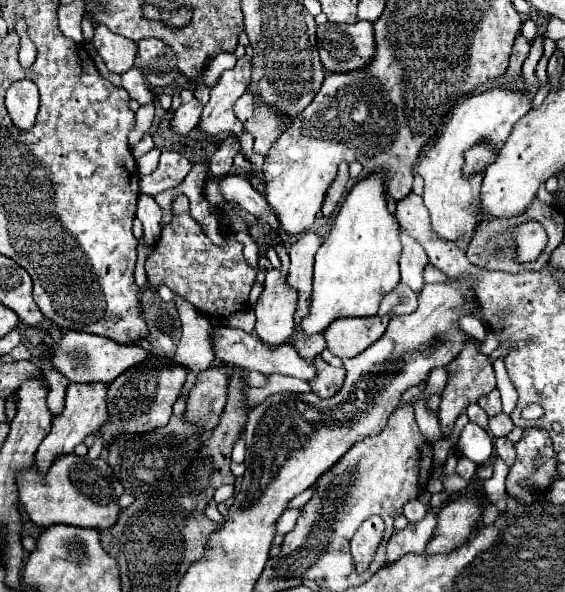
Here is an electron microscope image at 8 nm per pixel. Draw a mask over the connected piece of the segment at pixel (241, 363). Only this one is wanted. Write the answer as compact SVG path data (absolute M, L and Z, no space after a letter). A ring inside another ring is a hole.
M217 327L215 331L211 331L211 341L213 341L213 353L219 361L223 361L225 365L233 365L233 367L243 367L247 371L259 371L263 375L271 375L271 373L281 373L281 375L291 375L291 377L299 377L305 381L313 379L313 361L311 359L301 359L299 353L295 351L293 345L285 343L281 347L267 347L265 343L261 343L255 335L245 333L241 329L231 329L231 327Z

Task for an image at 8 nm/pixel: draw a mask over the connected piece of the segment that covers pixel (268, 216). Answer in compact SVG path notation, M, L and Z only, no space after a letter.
M225 175L223 179L219 179L219 191L225 197L225 201L239 203L245 211L249 211L251 215L261 215L273 229L277 229L273 213L269 211L269 207L265 203L265 197L261 193L257 193L245 177Z

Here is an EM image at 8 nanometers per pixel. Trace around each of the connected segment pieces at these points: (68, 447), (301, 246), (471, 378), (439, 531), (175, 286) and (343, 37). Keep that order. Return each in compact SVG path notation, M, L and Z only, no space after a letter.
M69 383L67 385L65 411L53 419L51 433L45 437L45 441L39 445L39 449L35 453L35 465L37 465L39 473L47 473L57 457L73 453L77 443L81 443L87 435L95 433L105 423L105 419L109 417L105 395L107 395L107 385L103 385L103 383L81 383L81 385Z
M311 231L305 235L299 235L297 241L291 243L289 247L289 257L291 257L291 269L289 269L289 287L297 291L297 309L295 309L295 329L301 331L301 321L309 313L309 301L311 301L311 279L313 279L313 257L317 249L321 247L323 239Z
M469 339L465 349L461 351L461 355L447 367L449 381L447 381L447 387L445 387L443 395L441 395L441 407L439 407L439 425L441 425L443 437L449 437L453 433L455 421L457 421L457 417L461 413L467 411L467 405L477 403L479 397L483 397L483 395L487 395L487 393L491 393L495 389L493 367L491 367L487 357L477 353L477 347L479 347L479 343L475 339Z
M477 495L457 497L443 505L437 515L437 527L431 541L427 543L425 553L451 553L461 547L473 535L477 523L481 521L481 499Z
M189 213L175 215L161 231L157 245L145 263L145 269L153 293L157 293L159 285L167 285L173 293L193 303L203 315L219 319L227 319L231 313L247 309L249 293L257 275L243 257L243 243L227 239L223 249L213 245L203 233L201 225Z
M357 21L353 25L341 23L319 25L317 47L323 67L331 73L349 73L363 69L375 57L373 23Z

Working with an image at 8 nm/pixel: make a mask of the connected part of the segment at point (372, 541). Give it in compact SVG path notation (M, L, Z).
M371 517L353 535L353 539L351 539L351 555L353 555L353 563L355 563L357 573L363 573L365 567L371 563L371 559L373 559L377 547L379 547L383 529L385 529L383 521L377 519L377 517Z

